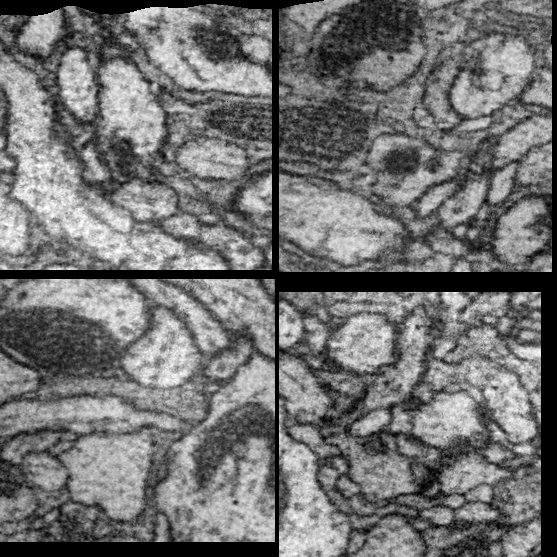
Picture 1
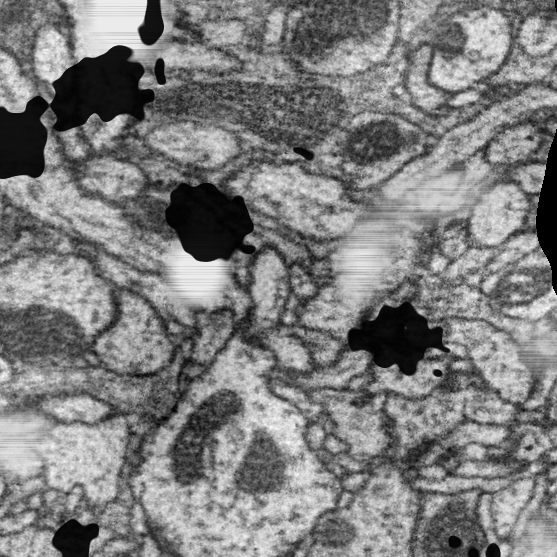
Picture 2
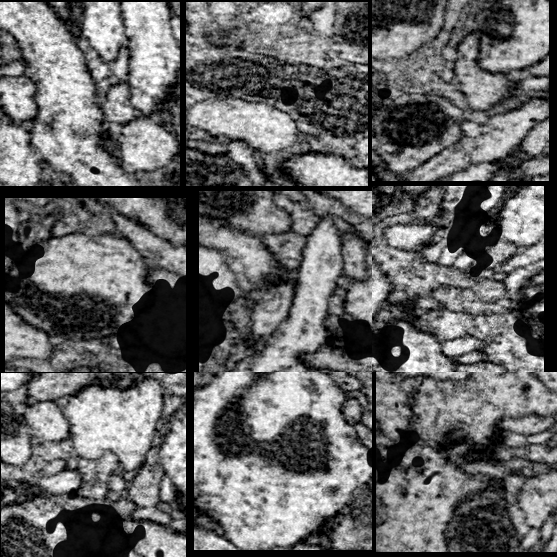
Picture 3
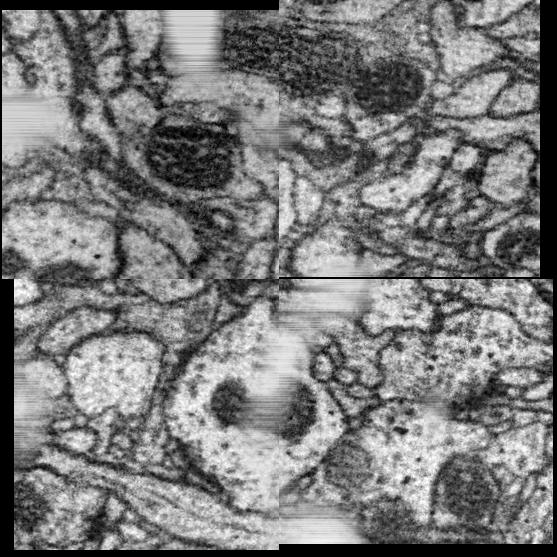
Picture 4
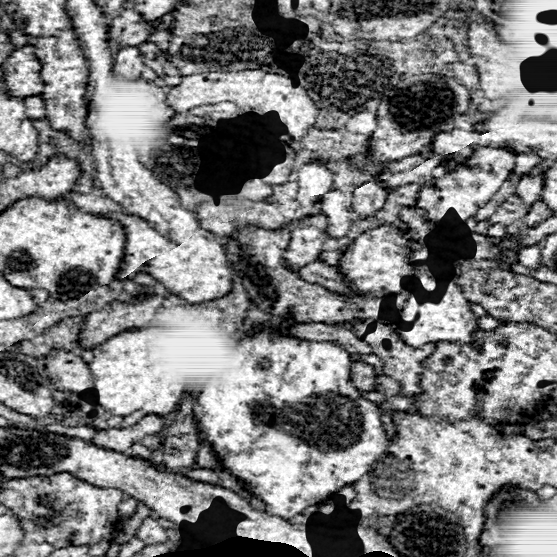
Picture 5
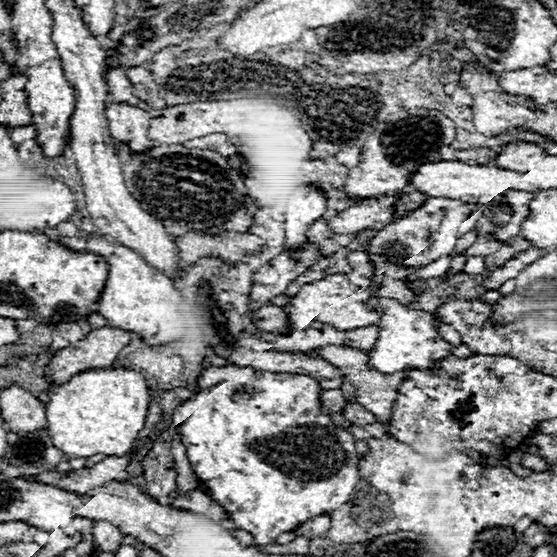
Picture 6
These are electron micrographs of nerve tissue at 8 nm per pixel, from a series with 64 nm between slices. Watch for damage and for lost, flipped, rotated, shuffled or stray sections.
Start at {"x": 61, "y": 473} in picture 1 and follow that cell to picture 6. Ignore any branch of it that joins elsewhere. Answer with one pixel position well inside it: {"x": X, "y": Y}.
{"x": 23, "y": 413}

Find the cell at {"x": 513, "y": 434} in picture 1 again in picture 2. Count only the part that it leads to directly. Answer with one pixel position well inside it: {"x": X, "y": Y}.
{"x": 493, "y": 354}

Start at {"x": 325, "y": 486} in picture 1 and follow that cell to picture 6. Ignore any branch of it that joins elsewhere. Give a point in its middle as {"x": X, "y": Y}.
{"x": 333, "y": 401}

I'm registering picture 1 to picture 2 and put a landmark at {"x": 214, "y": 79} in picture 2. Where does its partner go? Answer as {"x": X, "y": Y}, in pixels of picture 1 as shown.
{"x": 237, "y": 96}

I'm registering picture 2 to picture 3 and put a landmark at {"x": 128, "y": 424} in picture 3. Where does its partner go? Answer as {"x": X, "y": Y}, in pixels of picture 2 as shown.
{"x": 95, "y": 453}

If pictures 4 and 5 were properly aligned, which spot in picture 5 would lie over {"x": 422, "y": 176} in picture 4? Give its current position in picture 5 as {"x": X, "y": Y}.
{"x": 485, "y": 179}

